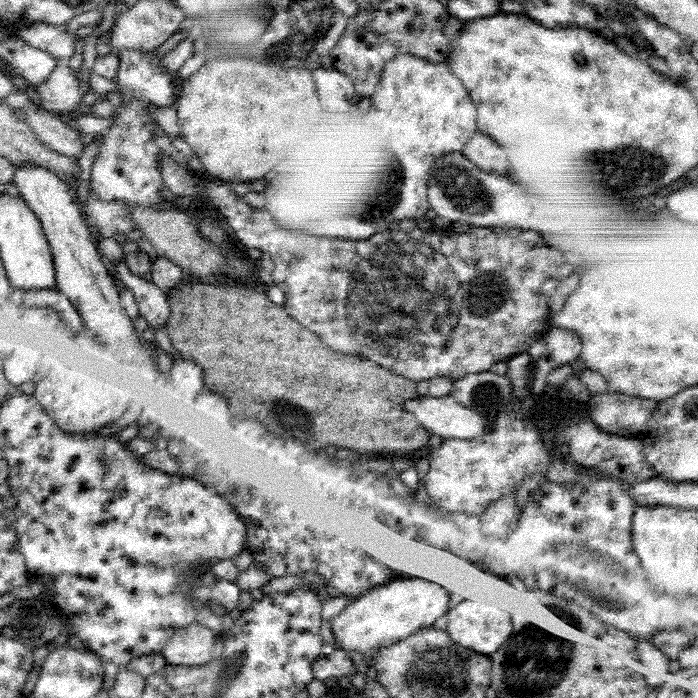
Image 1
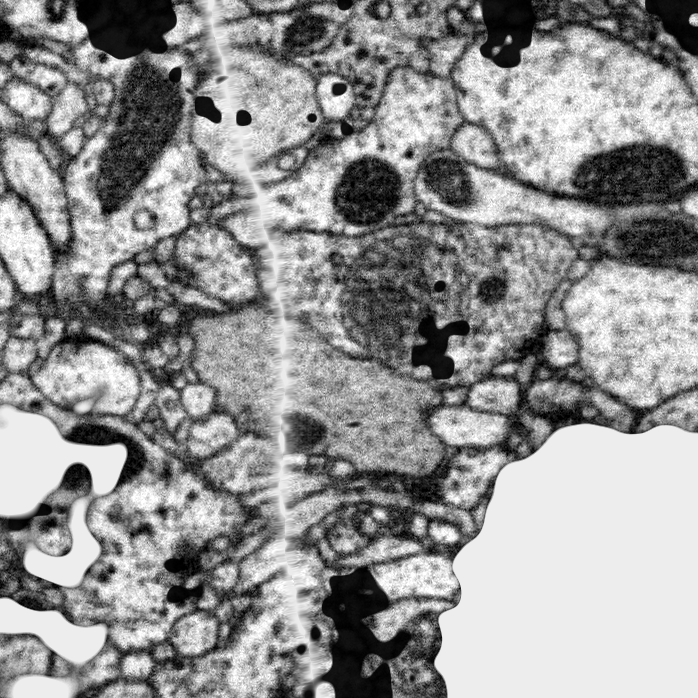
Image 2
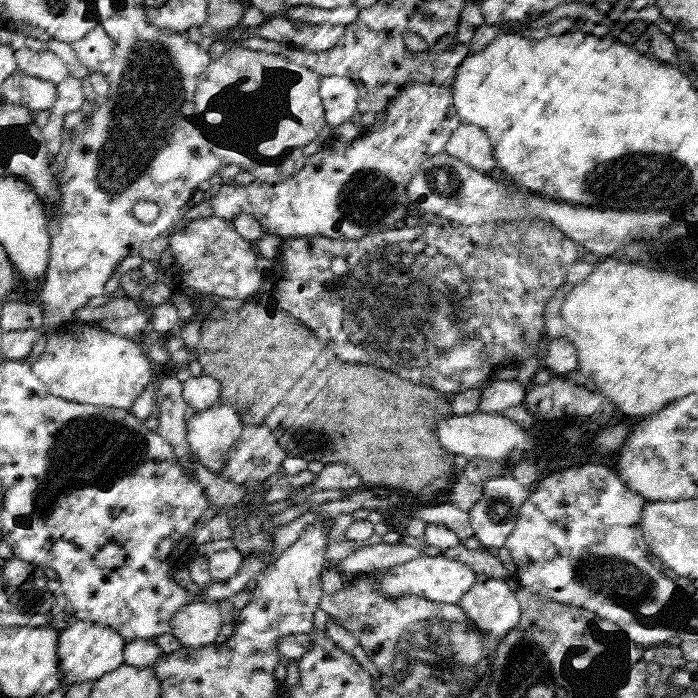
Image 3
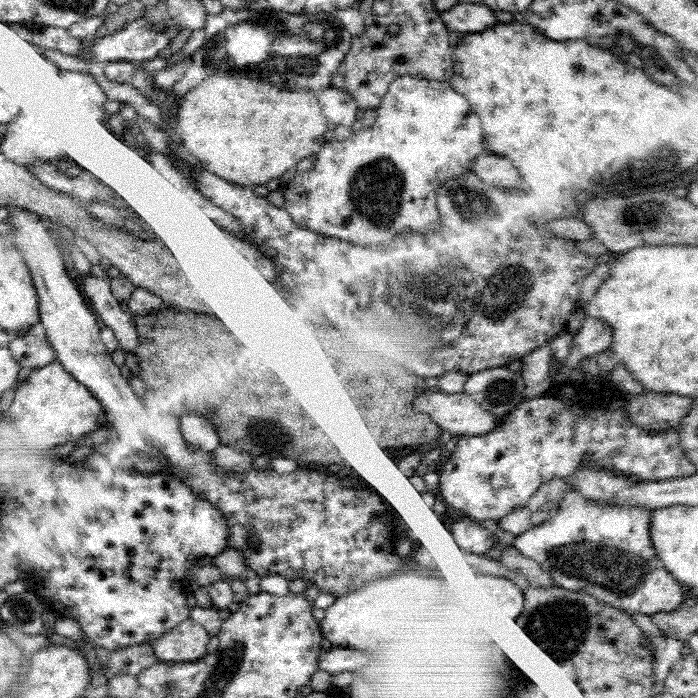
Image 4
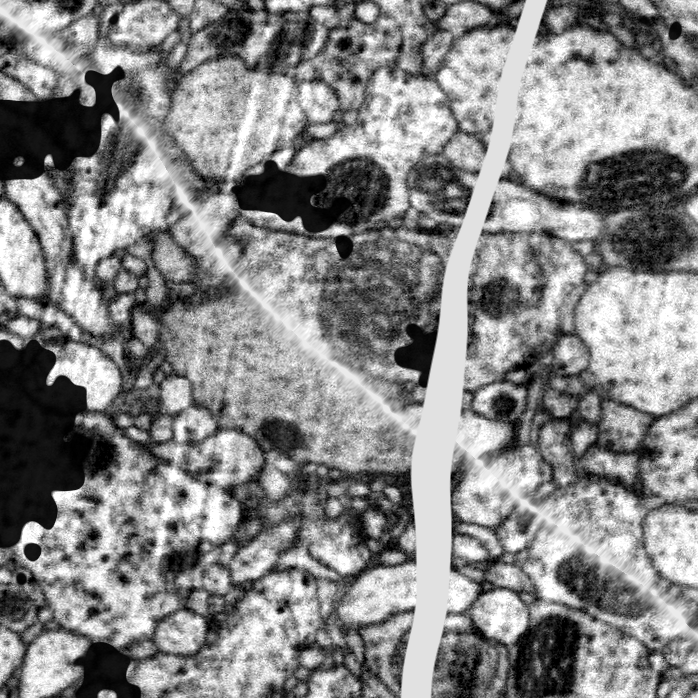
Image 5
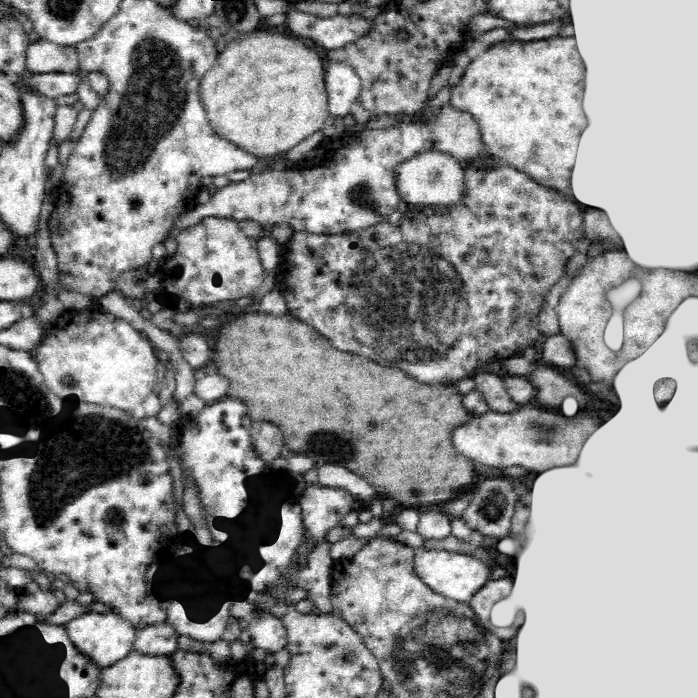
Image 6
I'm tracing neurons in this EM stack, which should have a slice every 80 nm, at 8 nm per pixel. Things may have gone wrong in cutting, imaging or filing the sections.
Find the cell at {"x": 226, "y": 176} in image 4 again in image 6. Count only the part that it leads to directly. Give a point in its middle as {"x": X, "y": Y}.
{"x": 266, "y": 93}

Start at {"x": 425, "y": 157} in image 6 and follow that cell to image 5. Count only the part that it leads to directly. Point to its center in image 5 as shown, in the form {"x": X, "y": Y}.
{"x": 447, "y": 195}

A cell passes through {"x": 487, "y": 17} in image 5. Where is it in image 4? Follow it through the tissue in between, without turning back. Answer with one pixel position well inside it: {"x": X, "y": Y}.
{"x": 462, "y": 18}

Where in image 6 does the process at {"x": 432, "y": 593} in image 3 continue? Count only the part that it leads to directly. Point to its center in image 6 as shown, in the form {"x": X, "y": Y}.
{"x": 454, "y": 576}

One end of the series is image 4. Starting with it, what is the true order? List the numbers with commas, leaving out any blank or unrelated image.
4, 1, 5, 2, 3, 6

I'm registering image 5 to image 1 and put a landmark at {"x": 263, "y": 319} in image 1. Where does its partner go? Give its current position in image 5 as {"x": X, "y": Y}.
{"x": 246, "y": 329}

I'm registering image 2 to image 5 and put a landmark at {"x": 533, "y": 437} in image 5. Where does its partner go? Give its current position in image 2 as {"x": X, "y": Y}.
{"x": 522, "y": 431}

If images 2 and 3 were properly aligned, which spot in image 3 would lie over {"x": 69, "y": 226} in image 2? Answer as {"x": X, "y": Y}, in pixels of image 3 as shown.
{"x": 68, "y": 219}

